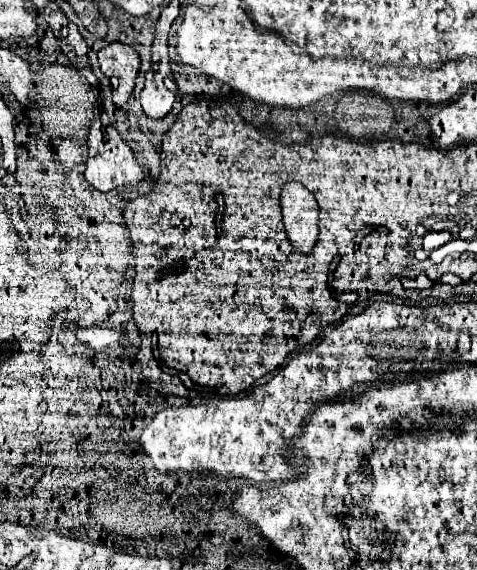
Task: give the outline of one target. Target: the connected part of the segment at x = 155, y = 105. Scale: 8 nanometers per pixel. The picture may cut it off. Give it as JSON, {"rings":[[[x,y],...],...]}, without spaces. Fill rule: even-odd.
{"rings":[[[145,80],[145,86],[139,94],[139,102],[149,118],[159,120],[171,112],[175,96],[177,88],[167,86],[167,80]]]}

